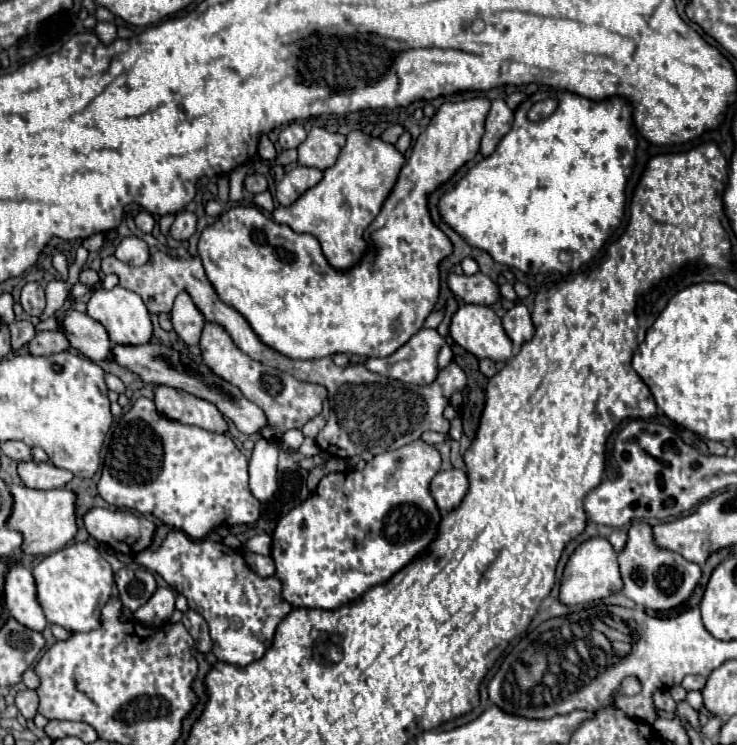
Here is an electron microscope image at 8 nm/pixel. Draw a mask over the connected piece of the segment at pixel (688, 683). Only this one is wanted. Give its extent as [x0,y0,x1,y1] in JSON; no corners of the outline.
[681,675,705,691]

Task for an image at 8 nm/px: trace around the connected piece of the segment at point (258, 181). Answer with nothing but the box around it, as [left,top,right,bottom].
[243,173,267,195]

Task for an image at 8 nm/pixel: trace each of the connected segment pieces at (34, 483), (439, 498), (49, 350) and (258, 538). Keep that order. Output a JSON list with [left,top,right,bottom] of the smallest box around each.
[[17,461,73,489],[431,469,469,515],[29,331,69,355],[245,533,271,555]]

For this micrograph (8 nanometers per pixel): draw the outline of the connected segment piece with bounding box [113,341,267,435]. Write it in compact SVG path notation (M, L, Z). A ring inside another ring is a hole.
M155 341L145 343L145 345L137 345L137 347L113 345L113 355L115 355L115 361L121 367L125 367L127 371L139 375L145 383L169 385L169 387L187 391L187 393L191 393L199 399L205 399L205 401L213 403L245 435L259 433L259 429L267 425L265 413L255 403L245 399L241 395L241 391L237 391L237 387L233 387L231 383L227 383L221 377L213 375L213 371L209 371L209 367L205 367L201 361L193 361L189 355L183 355L183 353L171 349L171 347L163 347L161 343L155 343Z

